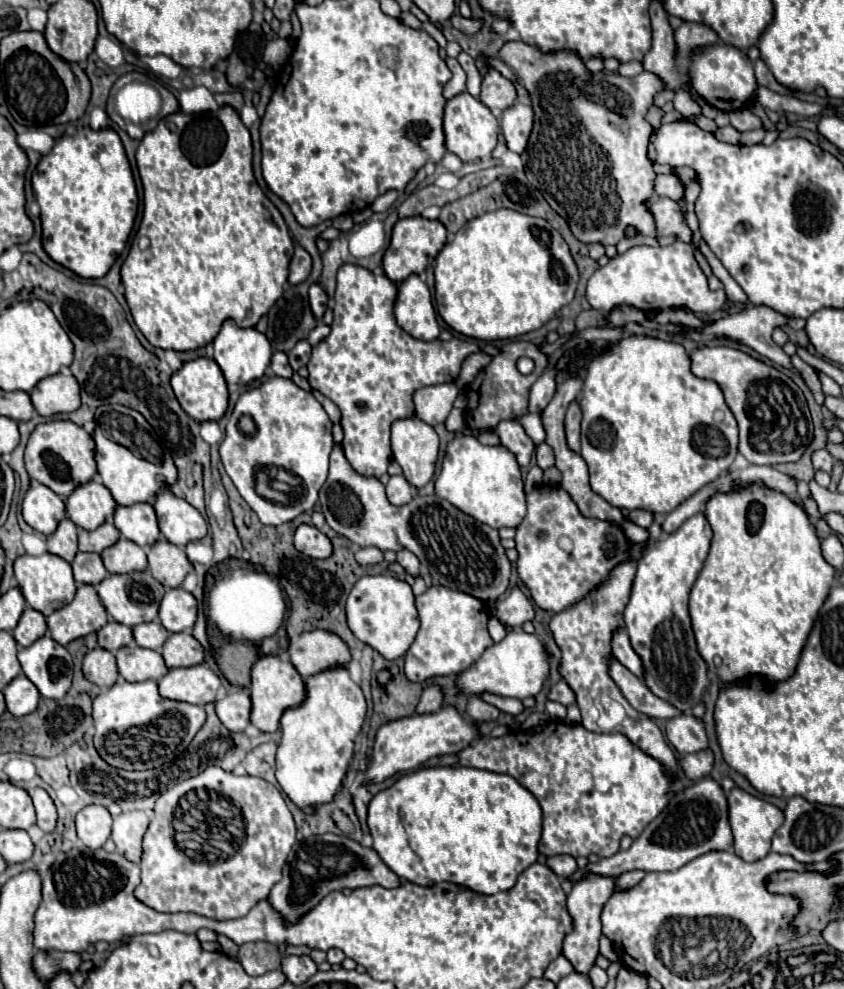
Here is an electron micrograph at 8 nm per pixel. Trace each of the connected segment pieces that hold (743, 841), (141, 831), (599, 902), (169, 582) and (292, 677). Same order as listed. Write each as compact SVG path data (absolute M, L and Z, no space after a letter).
M735 787L729 793L729 823L733 829L733 849L743 861L757 861L759 857L765 857L771 851L771 839L779 825L783 825L783 811L755 795L749 795L747 791Z
M127 811L113 819L111 839L117 845L117 851L129 861L139 863L141 859L141 841L147 831L149 817L145 811Z
M585 873L579 881L573 883L573 891L567 895L567 909L573 917L573 933L563 941L563 955L573 963L575 971L589 973L591 965L599 955L599 937L601 937L601 909L615 891L615 877L603 877L599 873Z
M161 537L155 545L147 549L149 571L163 587L179 587L187 573L193 571L191 561L185 555L185 549L169 543Z
M263 655L253 665L251 673L251 723L257 725L261 731L277 731L279 719L287 709L299 707L305 697L305 681L299 671L291 665L291 661L283 661L277 655Z

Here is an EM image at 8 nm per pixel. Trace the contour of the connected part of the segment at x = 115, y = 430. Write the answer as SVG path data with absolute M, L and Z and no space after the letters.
M103 405L97 409L95 419L97 429L93 439L97 445L97 469L103 485L119 505L153 501L161 487L171 487L177 481L173 457L151 437L151 425L139 411L125 405Z

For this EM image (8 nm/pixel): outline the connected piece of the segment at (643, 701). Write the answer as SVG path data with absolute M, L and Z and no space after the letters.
M615 657L609 659L609 677L615 681L615 685L619 687L623 697L631 703L631 707L637 709L639 713L645 713L647 717L661 717L661 719L679 715L679 711L673 705L655 697L643 685L643 681L639 677L635 677L627 667L619 665L619 661L615 661Z

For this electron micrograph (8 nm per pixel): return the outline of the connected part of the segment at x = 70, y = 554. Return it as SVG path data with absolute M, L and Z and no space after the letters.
M65 517L59 523L57 531L47 537L47 551L53 553L53 555L63 557L69 563L75 559L75 553L77 553L77 525L69 517Z

